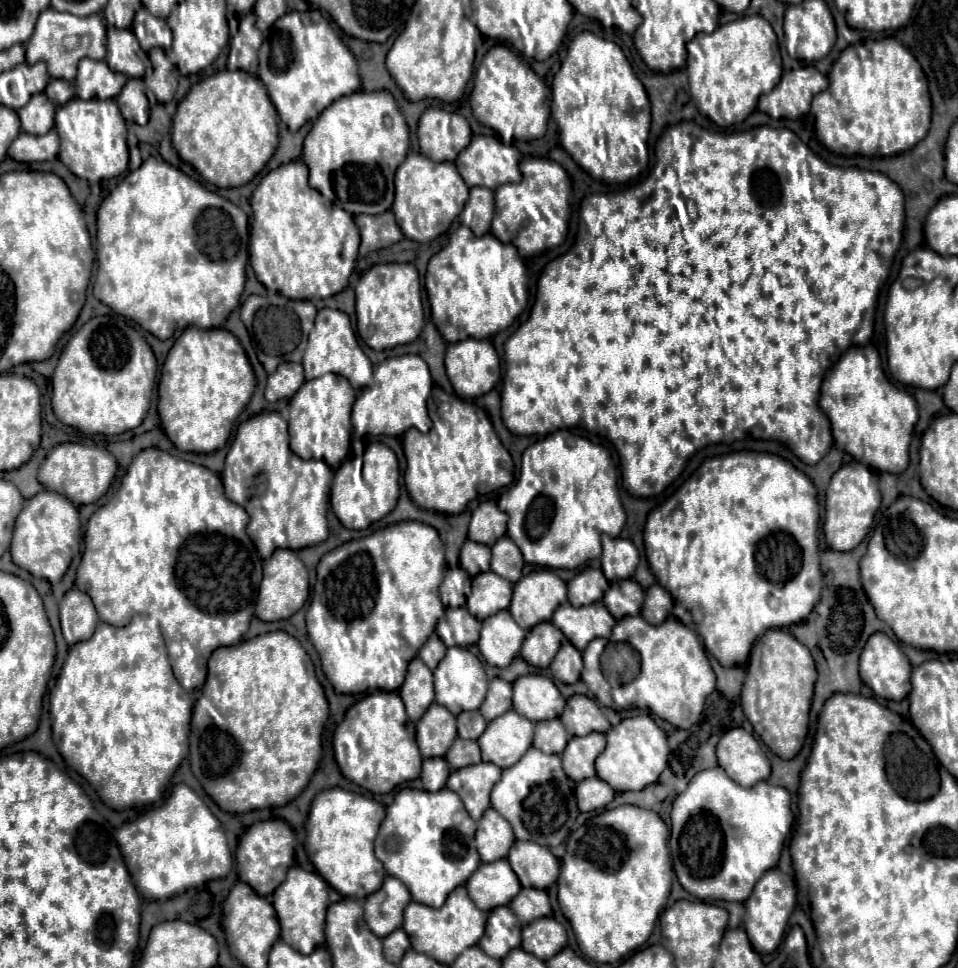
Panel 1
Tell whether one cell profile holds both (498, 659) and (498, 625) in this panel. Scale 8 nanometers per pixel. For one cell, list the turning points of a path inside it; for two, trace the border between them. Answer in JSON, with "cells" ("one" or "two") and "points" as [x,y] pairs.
{"cells":"one","points":[[498,650],[498,642]]}

